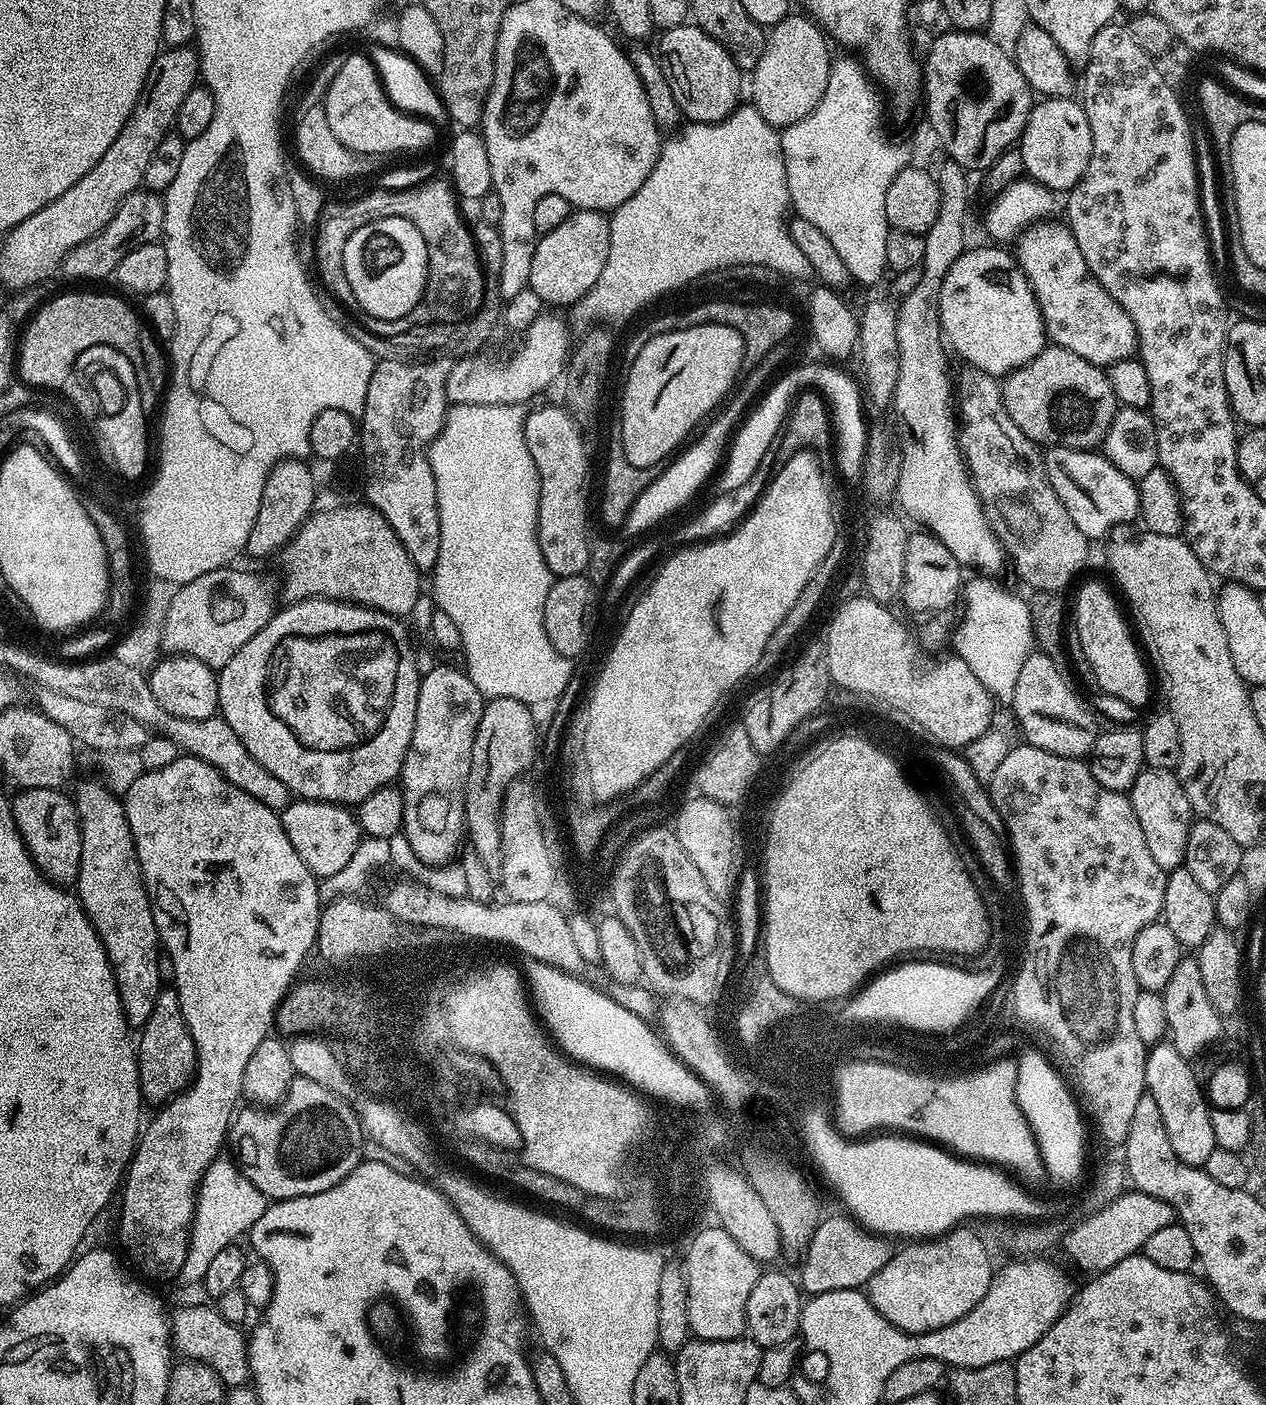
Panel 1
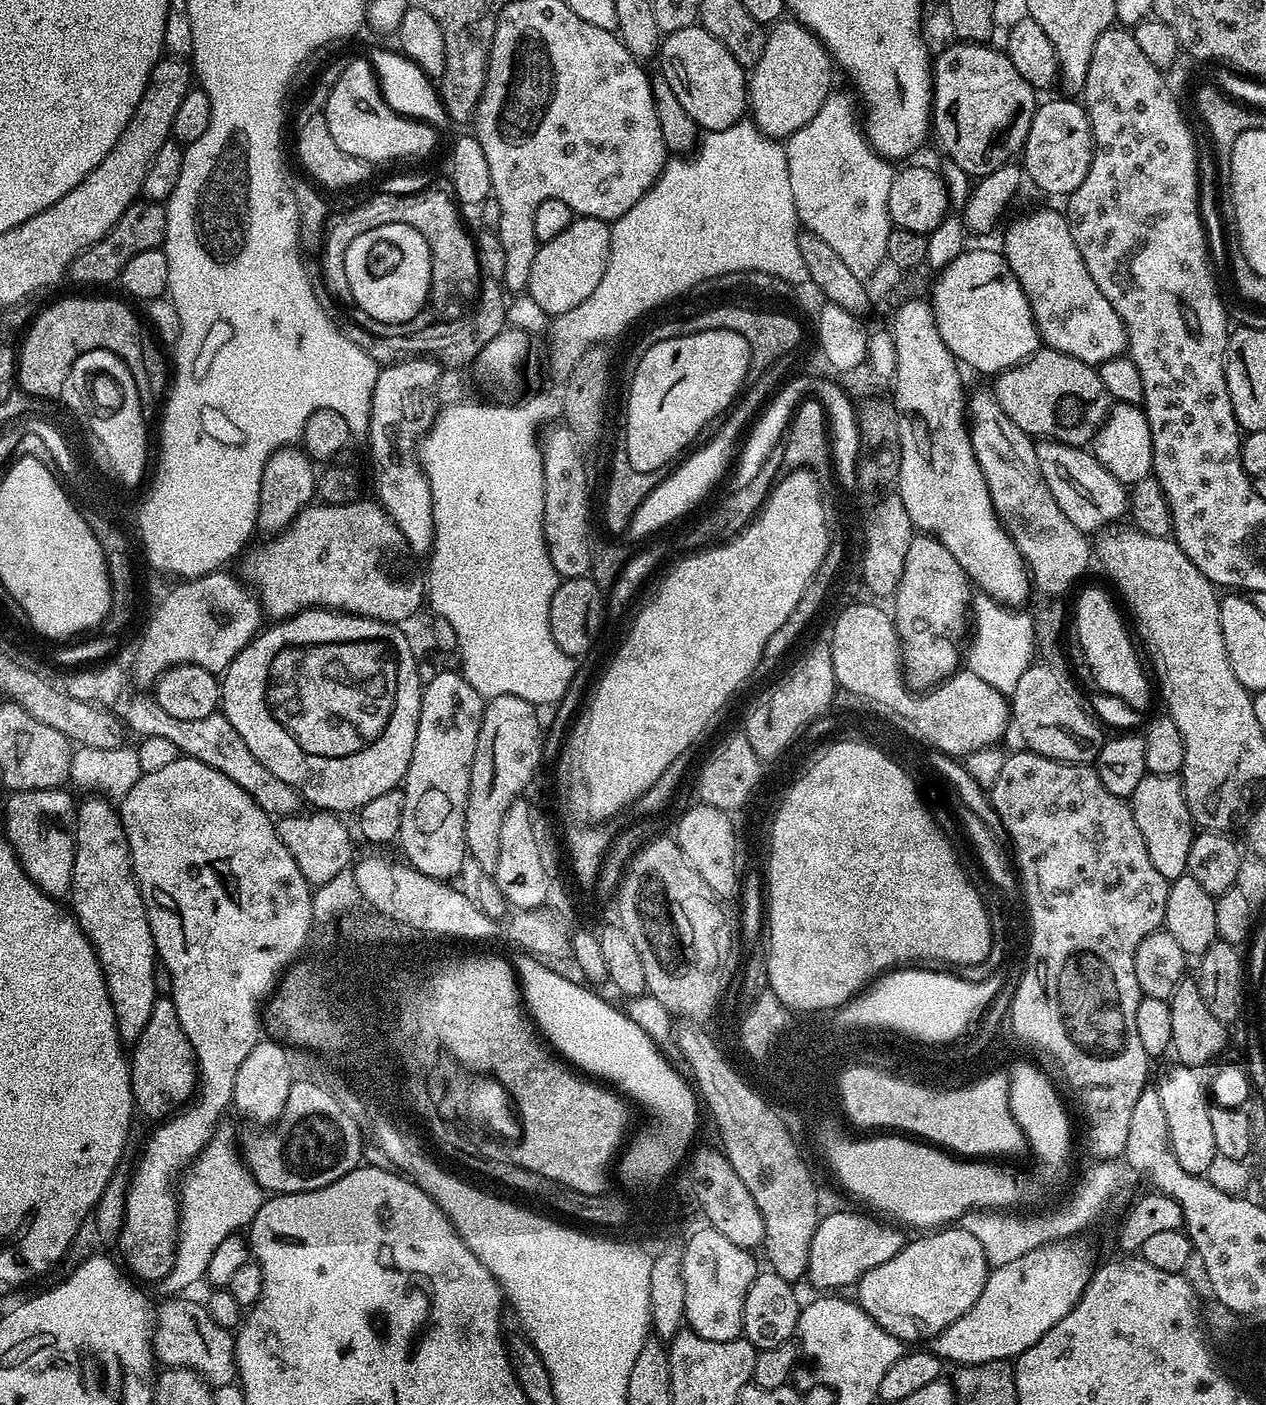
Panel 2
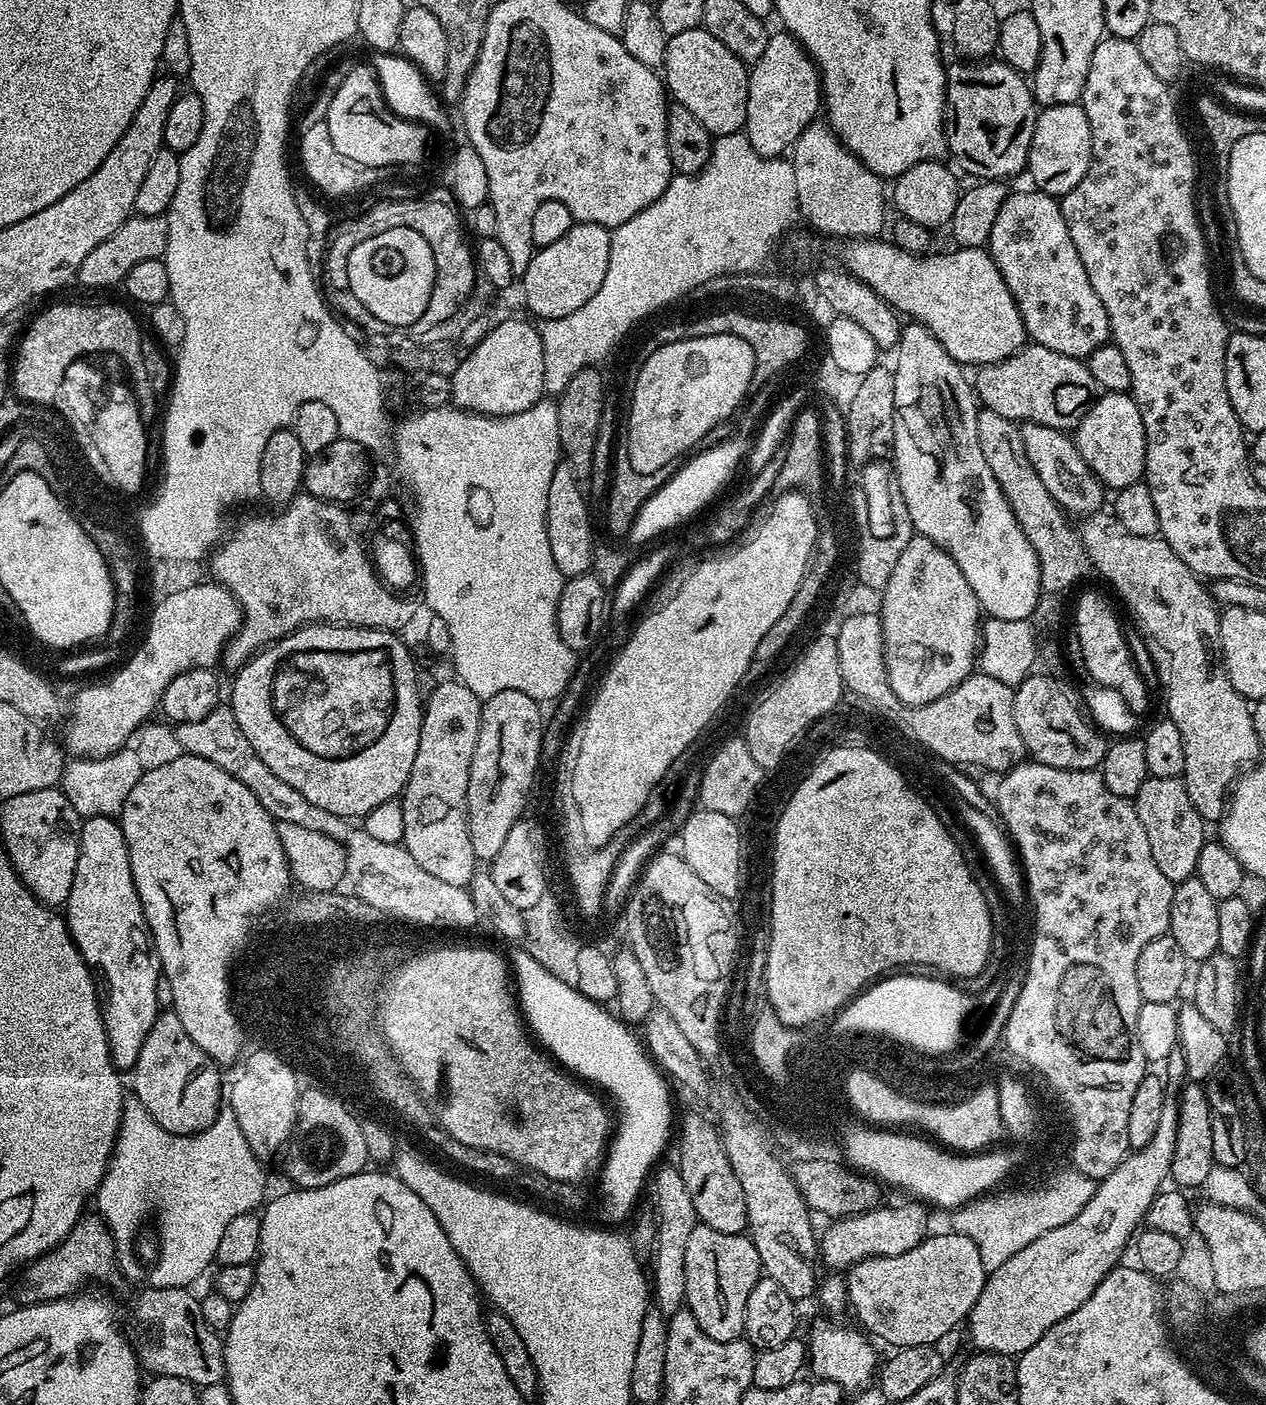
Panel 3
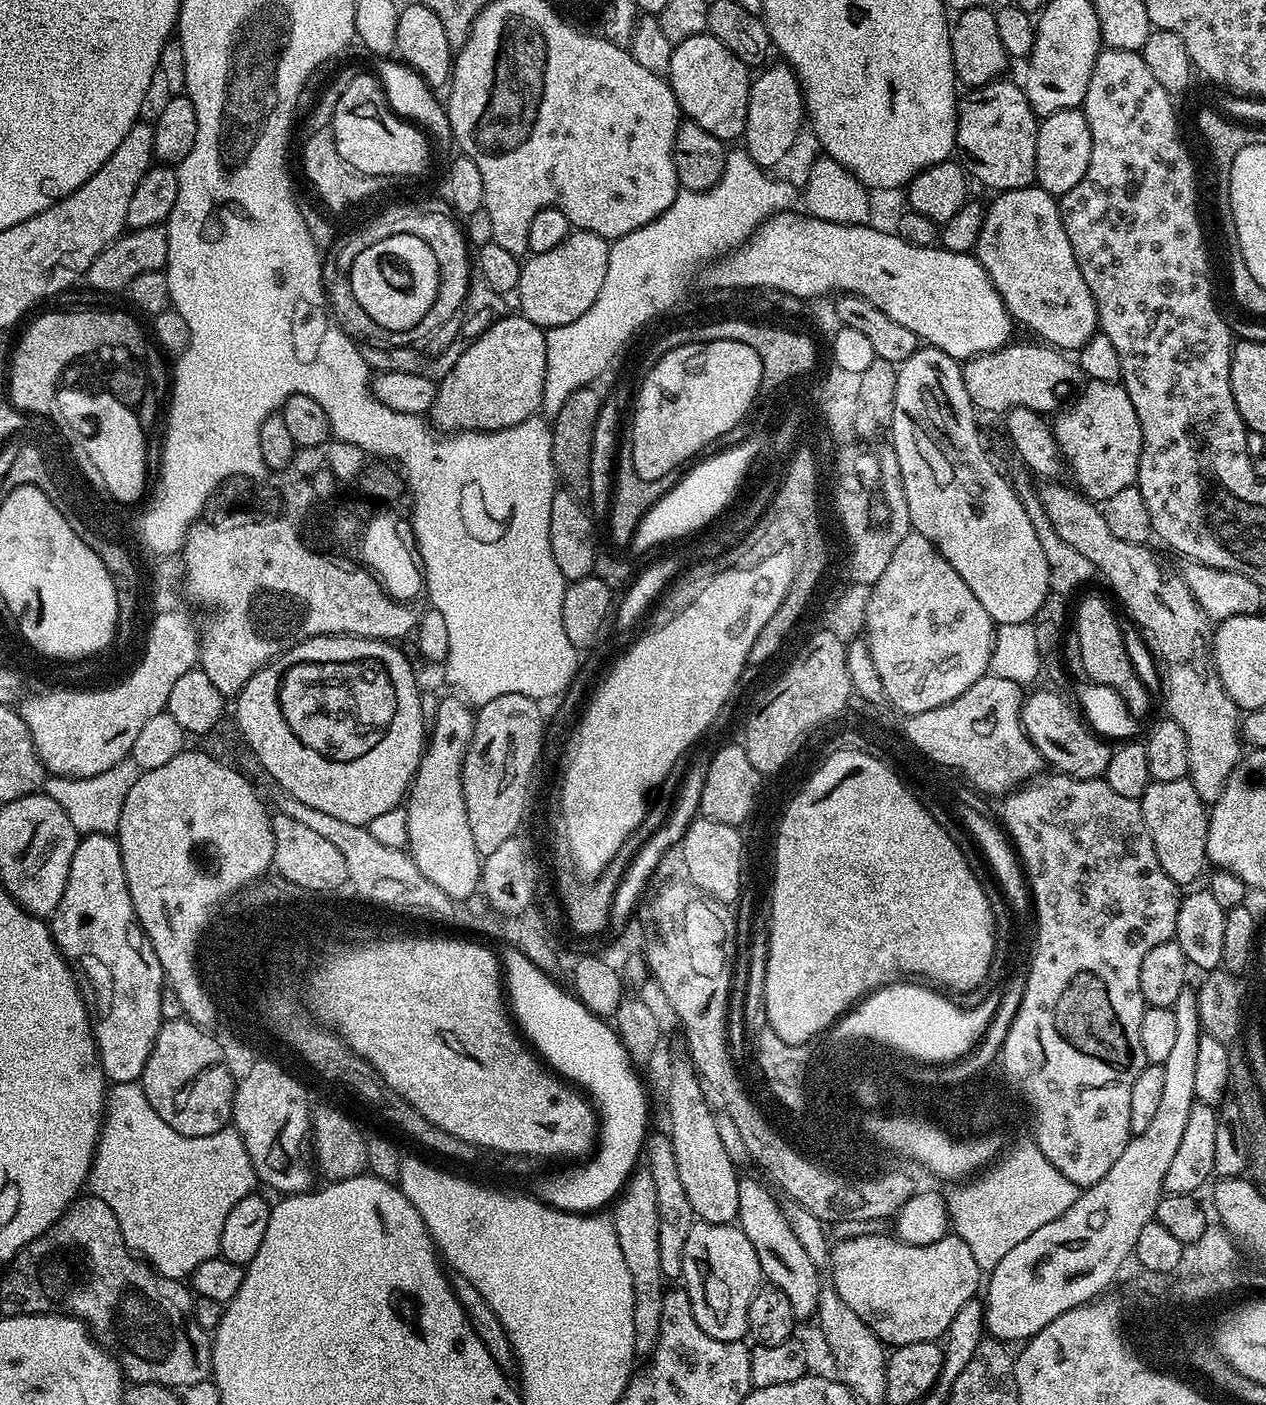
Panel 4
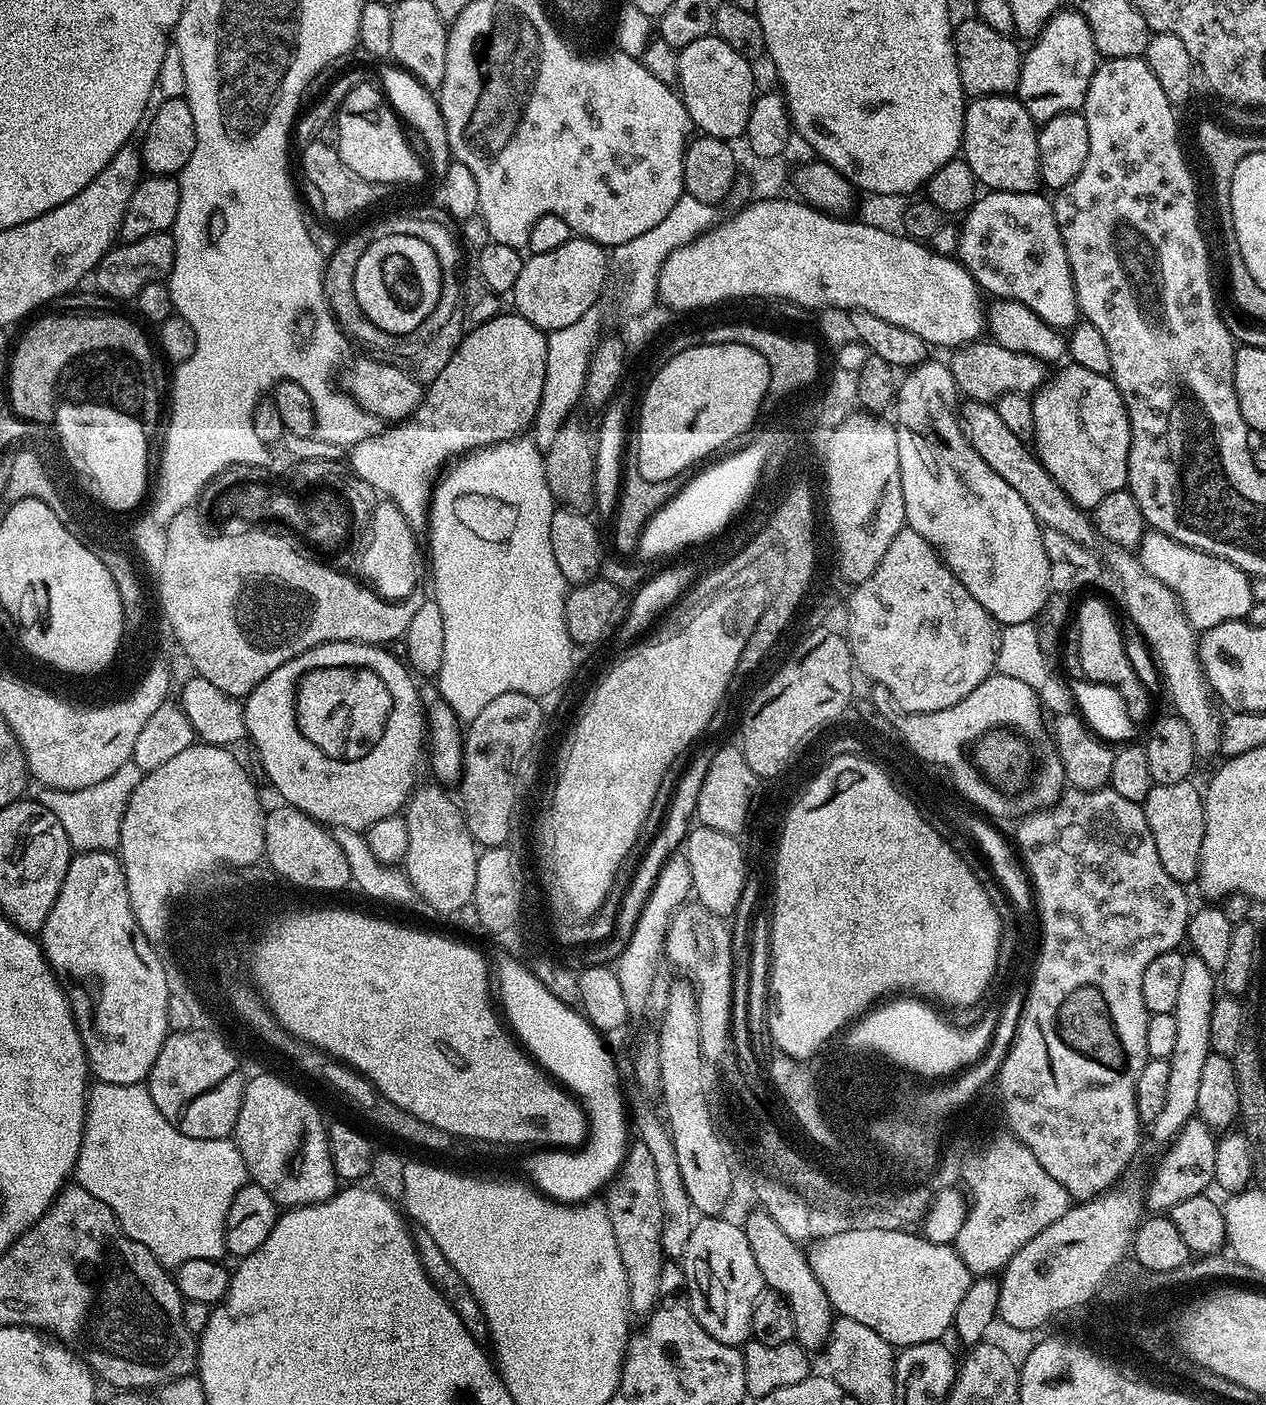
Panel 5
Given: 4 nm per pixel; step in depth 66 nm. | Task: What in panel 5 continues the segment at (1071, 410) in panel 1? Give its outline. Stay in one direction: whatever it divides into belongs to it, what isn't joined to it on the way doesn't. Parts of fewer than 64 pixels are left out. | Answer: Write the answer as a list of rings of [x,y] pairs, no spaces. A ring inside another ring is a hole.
[[[988,338],[962,344],[951,353],[951,356],[952,360],[947,361],[948,369],[952,372],[957,389],[963,395],[965,392],[968,400],[995,402],[1002,394],[1011,392],[1032,394],[1037,388],[1043,388],[1046,383],[1044,361],[1030,354],[1015,353]]]

